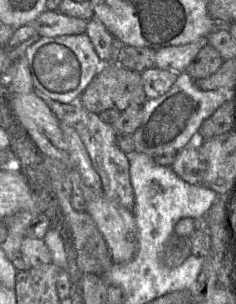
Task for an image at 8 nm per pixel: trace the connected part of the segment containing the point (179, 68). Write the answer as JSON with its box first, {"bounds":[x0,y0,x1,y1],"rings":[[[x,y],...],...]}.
{"bounds":[155,38,208,73],"rings":[[[208,38],[198,39],[184,45],[163,47],[156,51],[155,67],[176,73],[183,73],[199,51],[207,44]]]}

